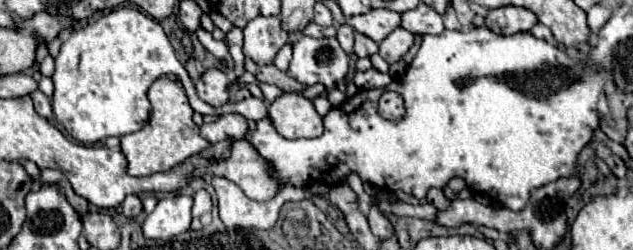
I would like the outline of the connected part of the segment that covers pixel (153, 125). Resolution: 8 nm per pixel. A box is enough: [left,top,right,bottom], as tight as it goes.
[121,77,211,177]

